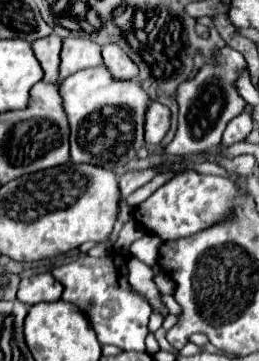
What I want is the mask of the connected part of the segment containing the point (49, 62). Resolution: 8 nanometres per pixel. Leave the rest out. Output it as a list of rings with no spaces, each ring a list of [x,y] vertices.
[[[48,35],[46,39],[36,39],[32,43],[32,49],[44,69],[44,81],[56,83],[58,77],[58,65],[60,65],[60,49],[62,49],[62,39],[58,35]]]

